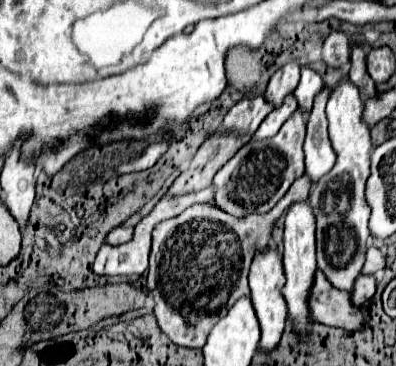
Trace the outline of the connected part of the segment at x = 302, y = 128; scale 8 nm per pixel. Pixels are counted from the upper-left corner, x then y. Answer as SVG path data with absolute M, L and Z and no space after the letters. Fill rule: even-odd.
M295 111L278 133L263 141L245 143L233 159L229 159L213 177L213 205L221 207L225 213L233 217L245 217L255 213L267 213L277 205L277 201L287 193L291 183L305 173L303 163L303 143L306 135L307 121L303 111ZM273 141L273 143L269 143Z

